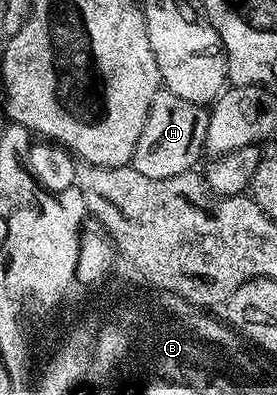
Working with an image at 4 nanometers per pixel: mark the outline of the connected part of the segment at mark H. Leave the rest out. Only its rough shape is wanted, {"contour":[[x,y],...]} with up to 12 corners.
{"contour":[[164,93],[151,105],[133,165],[177,176],[196,165],[209,113]]}

